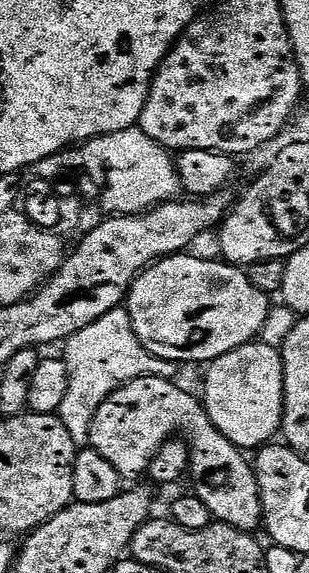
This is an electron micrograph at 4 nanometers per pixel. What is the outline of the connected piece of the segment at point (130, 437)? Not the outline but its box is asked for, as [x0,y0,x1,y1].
[89,378,262,531]

